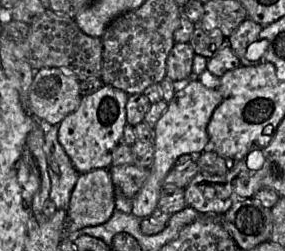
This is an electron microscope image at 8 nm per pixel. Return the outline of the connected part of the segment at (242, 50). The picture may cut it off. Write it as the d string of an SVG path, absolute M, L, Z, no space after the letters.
M246 19L228 37L228 43L242 66L256 66L264 62L257 52L257 41L263 28L259 23Z

